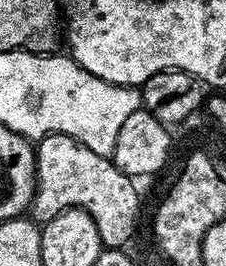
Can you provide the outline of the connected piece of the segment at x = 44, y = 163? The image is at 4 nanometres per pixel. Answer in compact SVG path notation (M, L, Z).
M48 134L48 136L43 137L38 141L38 144L35 146L35 151L38 171L36 173L36 193L30 208L31 220L37 223L43 223L45 221L49 221L50 219L54 219L58 216L59 213L66 211L67 209L84 209L90 215L90 219L94 219L94 223L98 227L98 235L100 236L101 246L107 247L109 249L124 249L125 246L127 246L127 241L135 235L136 220L138 220L140 217L140 193L138 190L136 190L137 182L133 180L133 178L126 176L125 173L123 173L121 169L119 169L118 166L115 165L113 161L111 161L111 159L95 154L94 151L90 151L89 147L86 147L83 145L83 143L76 141L74 138L71 138L68 134Z

